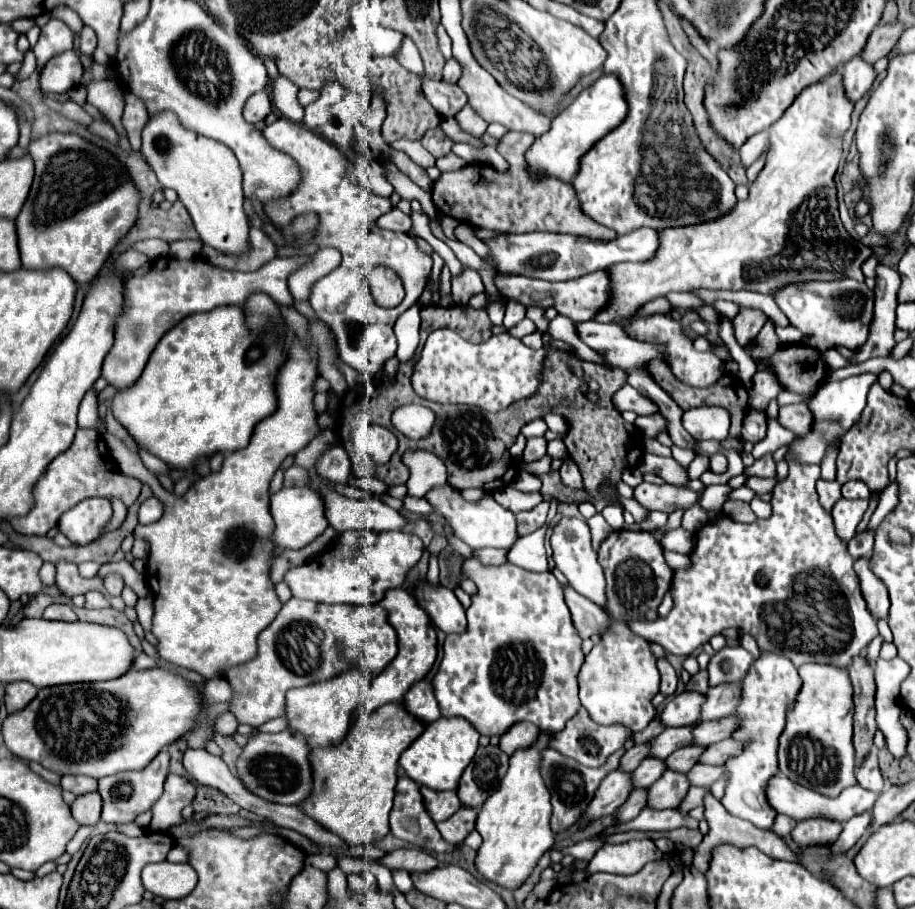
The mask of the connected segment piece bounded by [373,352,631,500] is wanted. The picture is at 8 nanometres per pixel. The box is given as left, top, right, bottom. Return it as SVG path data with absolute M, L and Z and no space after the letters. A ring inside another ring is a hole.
M549 352L549 356L545 356L545 382L537 386L537 392L533 396L513 404L505 412L481 412L479 408L457 408L451 404L437 404L437 424L433 424L433 432L421 440L409 440L407 436L401 436L401 432L395 432L395 436L399 438L399 448L387 464L377 464L373 468L375 478L383 480L387 486L405 484L409 478L409 470L401 462L401 454L405 452L405 448L423 448L445 462L447 482L457 490L495 488L511 484L517 476L517 466L509 464L509 448L517 438L521 426L545 416L547 412L555 412L567 420L567 436L575 436L575 442L571 442L571 448L567 450L581 470L583 488L593 496L611 500L597 488L605 478L611 478L613 484L619 482L621 470L629 466L627 450L631 438L621 426L621 414L613 408L611 402L611 396L625 384L625 378L627 374L621 368L589 364L579 360L571 352Z

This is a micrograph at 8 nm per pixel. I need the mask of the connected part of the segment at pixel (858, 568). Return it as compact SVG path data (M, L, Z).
M859 558L855 560L855 572L861 580L861 590L863 596L867 600L867 606L871 610L871 614L875 618L887 618L889 614L889 596L887 596L887 588L885 584L881 584L881 580L873 574L871 566L869 566L869 558Z

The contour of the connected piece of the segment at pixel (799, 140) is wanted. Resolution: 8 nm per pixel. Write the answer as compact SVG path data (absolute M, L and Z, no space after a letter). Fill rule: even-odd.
M841 70L833 72L829 78L807 86L795 102L785 110L781 120L777 120L771 128L771 148L767 154L765 168L759 172L757 180L749 186L749 198L739 202L727 216L683 228L665 228L659 230L659 250L653 260L643 264L615 264L609 268L611 274L611 304L601 310L595 320L597 322L615 322L619 318L629 318L635 310L667 292L689 292L699 288L711 290L751 290L761 294L771 294L777 288L793 282L809 282L809 280L865 280L861 272L861 264L873 254L869 246L863 246L843 228L837 208L837 188L835 188L835 172L843 154L843 134L851 126L853 102L845 96L845 88L841 82ZM769 260L769 268L759 268L757 264Z

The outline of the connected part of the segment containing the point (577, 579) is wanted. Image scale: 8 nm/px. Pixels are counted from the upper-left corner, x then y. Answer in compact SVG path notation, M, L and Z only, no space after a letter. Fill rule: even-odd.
M561 518L561 522L553 528L551 548L553 548L555 568L559 568L565 574L571 588L577 590L581 596L589 598L591 602L595 602L609 616L609 610L605 608L605 576L597 562L597 554L591 548L591 532L587 522L579 518Z

